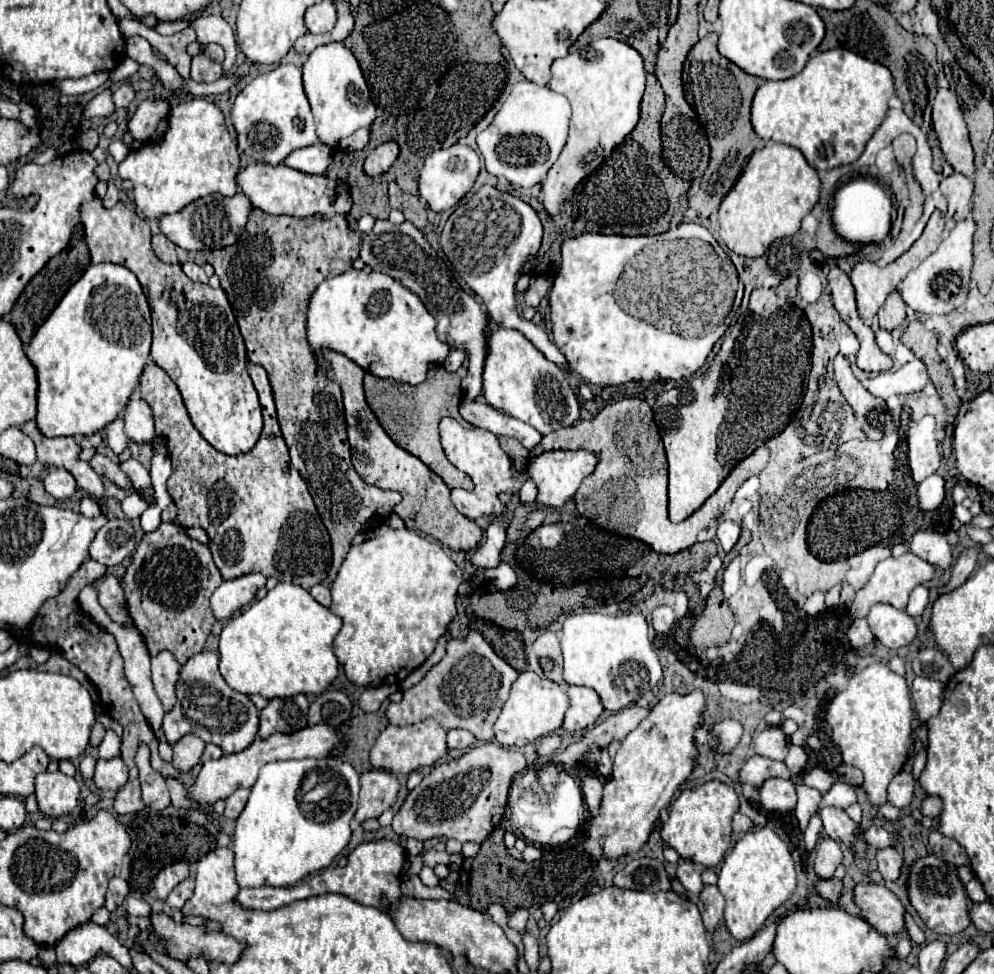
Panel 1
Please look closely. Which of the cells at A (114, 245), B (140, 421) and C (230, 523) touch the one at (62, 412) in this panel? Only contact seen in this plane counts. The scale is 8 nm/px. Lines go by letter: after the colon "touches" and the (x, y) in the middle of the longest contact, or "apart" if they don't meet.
A: touches (143, 293)
B: touches (128, 401)
C: touches (141, 372)

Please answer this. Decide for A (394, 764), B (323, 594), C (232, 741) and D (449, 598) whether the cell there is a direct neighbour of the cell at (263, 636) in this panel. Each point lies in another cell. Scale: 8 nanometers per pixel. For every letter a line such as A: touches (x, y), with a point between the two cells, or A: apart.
A: apart
B: touches (317, 600)
C: touches (226, 681)
D: touches (337, 634)

